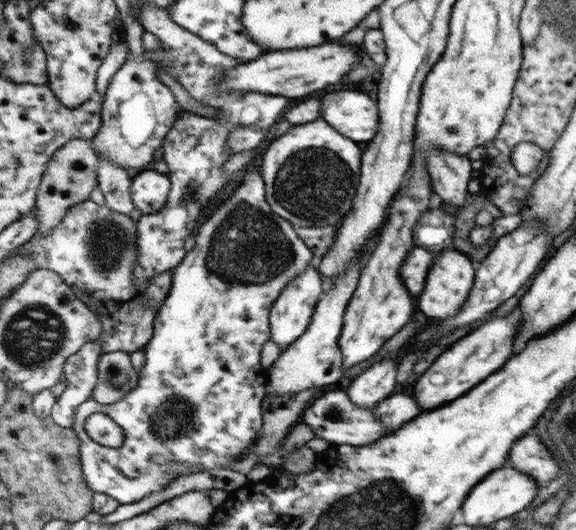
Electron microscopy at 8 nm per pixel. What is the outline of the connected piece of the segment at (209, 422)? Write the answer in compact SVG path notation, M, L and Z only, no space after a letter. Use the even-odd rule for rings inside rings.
M249 167L246 171L241 172L243 178L239 186L232 190L232 195L222 203L212 214L204 220L202 226L196 232L194 248L188 252L186 258L174 268L172 274L172 283L167 298L163 300L159 309L159 317L155 323L155 338L145 350L147 361L142 370L142 376L138 388L128 393L128 396L119 403L112 405L102 405L94 399L90 399L84 406L80 407L76 419L76 432L83 443L83 461L84 472L87 475L89 486L93 491L101 494L108 494L115 497L120 503L138 503L144 497L156 493L170 485L170 482L182 474L199 473L214 468L228 467L228 463L234 463L238 455L248 449L254 439L258 437L260 429L263 429L263 409L260 409L260 403L266 395L264 391L264 381L266 381L266 369L262 364L263 346L270 341L271 337L271 310L274 303L278 301L279 295L283 289L307 269L309 262L315 260L314 252L304 243L304 239L295 231L295 227L283 216L279 216L272 211L271 204L266 200L265 183L261 173L257 168ZM94 413L103 413L110 416L125 430L126 440L121 448L110 448L96 441L90 440L86 434L86 419Z

